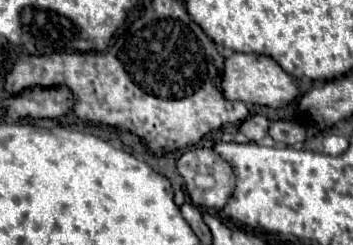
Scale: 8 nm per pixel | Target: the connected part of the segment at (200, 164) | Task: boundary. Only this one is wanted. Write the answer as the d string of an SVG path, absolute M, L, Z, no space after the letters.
M191 149L177 161L179 173L187 183L193 205L223 209L235 187L235 175L229 163L213 149Z

